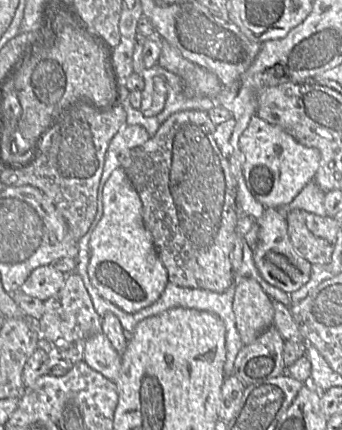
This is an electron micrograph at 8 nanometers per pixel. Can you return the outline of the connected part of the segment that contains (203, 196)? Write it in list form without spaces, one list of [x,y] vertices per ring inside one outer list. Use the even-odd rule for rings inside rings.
[[[205,111],[177,112],[170,115],[143,145],[121,152],[119,161],[141,199],[144,226],[152,236],[169,282],[221,293],[234,282],[230,254],[236,239],[238,184],[229,159],[221,153],[214,139],[215,129],[216,125]]]

